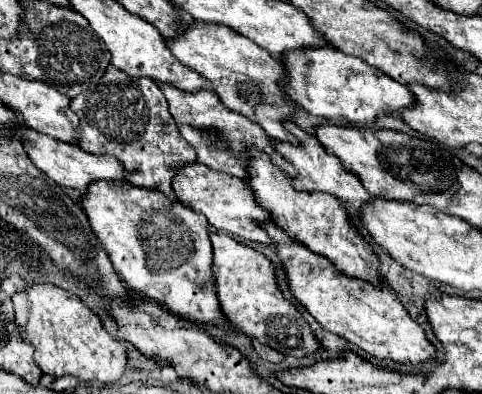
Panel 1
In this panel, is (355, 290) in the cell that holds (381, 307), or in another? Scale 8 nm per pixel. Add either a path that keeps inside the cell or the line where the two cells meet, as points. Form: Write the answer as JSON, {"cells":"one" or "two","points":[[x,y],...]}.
{"cells":"one","points":[[367,299]]}

